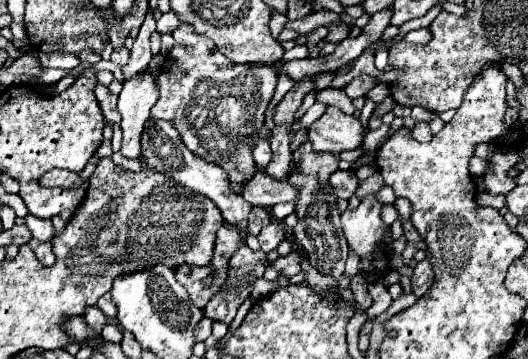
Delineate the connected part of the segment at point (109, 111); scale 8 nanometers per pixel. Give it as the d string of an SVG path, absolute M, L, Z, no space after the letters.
M97 85L95 95L99 99L99 105L101 105L101 111L103 111L105 119L111 121L111 123L119 123L121 115L117 111L117 97L113 93L109 93L109 89L103 87L103 85Z

